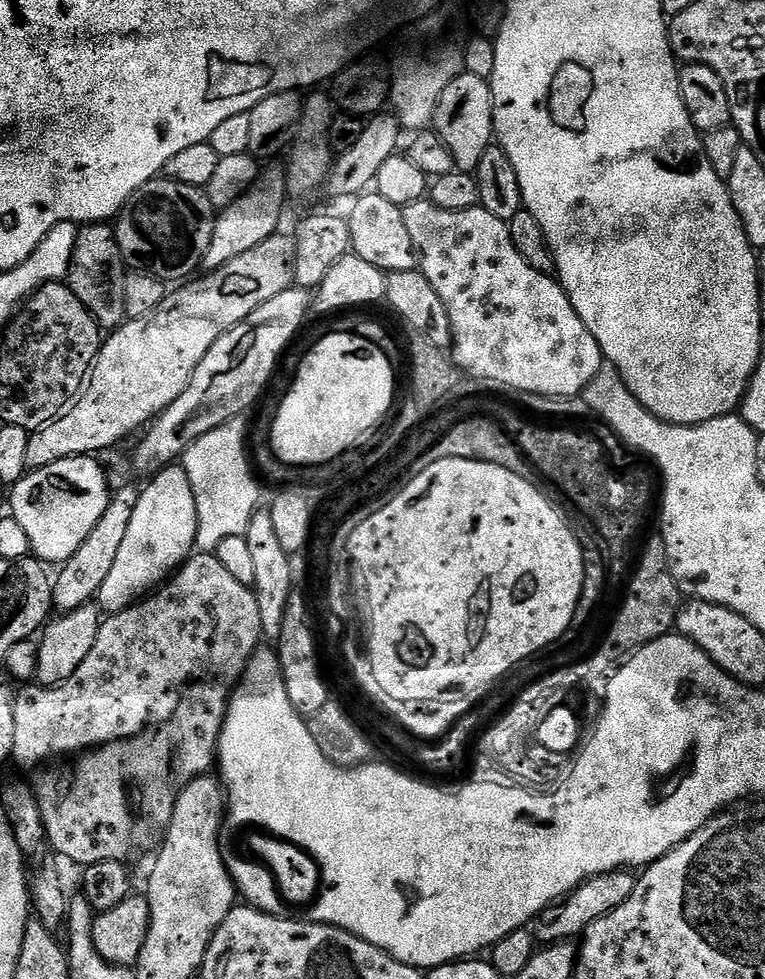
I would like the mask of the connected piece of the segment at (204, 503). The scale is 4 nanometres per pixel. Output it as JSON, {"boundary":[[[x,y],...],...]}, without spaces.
{"boundary":[[[240,418],[226,421],[194,441],[183,454],[182,467],[190,478],[194,502],[198,506],[197,553],[215,554],[223,539],[244,536],[250,518],[261,507],[260,488],[252,477],[248,452],[244,449],[244,422]]]}

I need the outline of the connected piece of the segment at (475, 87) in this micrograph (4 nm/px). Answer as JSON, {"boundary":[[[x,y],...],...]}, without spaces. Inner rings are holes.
{"boundary":[[[461,71],[442,90],[442,98],[438,98],[436,113],[432,115],[431,127],[442,138],[446,150],[454,158],[456,168],[462,172],[475,173],[478,162],[482,162],[482,154],[494,144],[494,98],[489,81],[478,78],[474,74]]]}

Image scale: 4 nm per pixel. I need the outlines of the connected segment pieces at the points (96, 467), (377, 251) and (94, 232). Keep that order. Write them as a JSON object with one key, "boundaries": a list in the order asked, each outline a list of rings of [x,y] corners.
{"boundaries":[[[[95,455],[91,456],[71,456],[65,460],[54,462],[45,468],[38,468],[29,471],[16,484],[10,488],[10,515],[26,530],[26,535],[30,538],[30,546],[35,559],[45,565],[63,565],[82,546],[86,540],[86,535],[90,530],[94,530],[98,518],[106,514],[110,487],[108,488],[108,476],[104,473],[104,468],[99,464]]],[[[369,190],[353,199],[352,213],[346,219],[350,226],[351,251],[358,258],[370,262],[370,266],[378,266],[382,273],[417,271],[414,242],[410,242],[410,234],[406,231],[404,209],[394,206],[387,198],[382,198],[375,190]]],[[[101,222],[99,224],[86,224],[77,231],[76,241],[74,242],[74,252],[70,262],[70,270],[66,277],[68,289],[76,295],[78,302],[90,310],[90,314],[104,330],[115,330],[124,323],[124,299],[122,298],[122,286],[126,275],[126,265],[120,247],[116,241],[116,230],[111,223]]]]}

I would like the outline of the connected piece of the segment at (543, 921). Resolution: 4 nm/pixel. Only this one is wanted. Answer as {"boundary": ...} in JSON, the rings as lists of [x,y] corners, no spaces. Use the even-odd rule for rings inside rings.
{"boundary":[[[628,870],[603,872],[584,880],[567,896],[557,900],[554,904],[549,904],[536,917],[534,935],[537,945],[547,946],[563,940],[572,942],[583,937],[584,931],[594,922],[598,922],[598,918],[606,918],[606,914],[618,910],[618,906],[622,906],[622,902],[626,902],[626,898],[630,898],[630,894],[634,894],[636,881],[637,877]]]}

